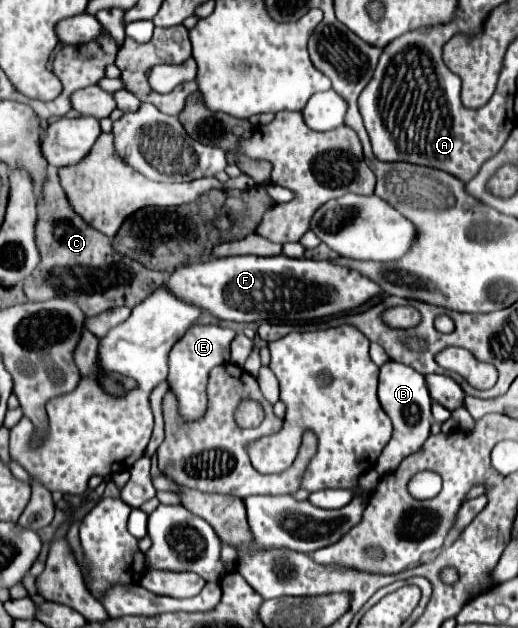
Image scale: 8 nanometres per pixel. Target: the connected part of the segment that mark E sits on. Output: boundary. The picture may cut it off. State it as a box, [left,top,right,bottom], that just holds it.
[168,325,236,421]

